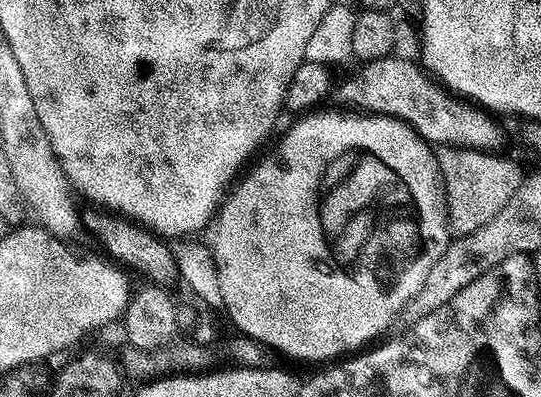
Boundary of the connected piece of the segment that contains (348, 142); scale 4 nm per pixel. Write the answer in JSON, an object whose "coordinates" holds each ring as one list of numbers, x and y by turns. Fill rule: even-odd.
{"coordinates":[[342,109,322,110,315,110,299,118,295,122,299,123,290,128,286,136,275,145,274,152,266,156,250,175,244,175,225,196,213,224,214,243,212,242,214,264,220,281,221,310,226,311,227,317,234,322,234,327,238,330,235,332,253,339,263,348,271,347,272,350,279,351,286,359,295,359,298,363,318,363,314,365,326,365,351,353,361,352,371,341,389,332,390,323,392,327,407,301,416,297,420,285,424,285,424,277,428,277,432,265,440,261,440,257,446,252,446,246,452,242,450,220,446,218,446,190,442,188,442,176,438,173,438,161,431,144,399,119,388,119,384,115,347,113]]}

